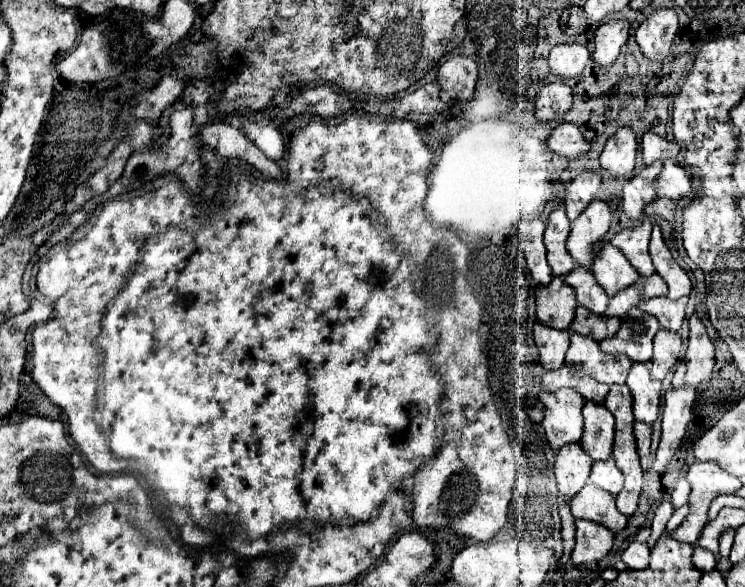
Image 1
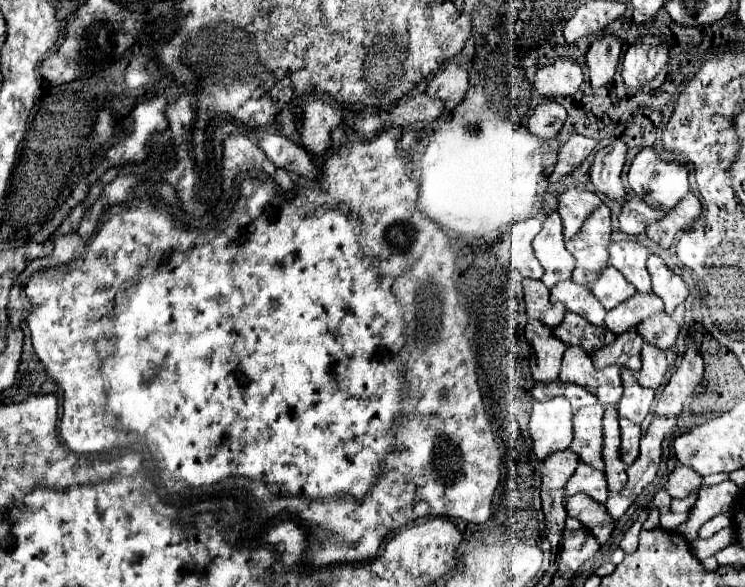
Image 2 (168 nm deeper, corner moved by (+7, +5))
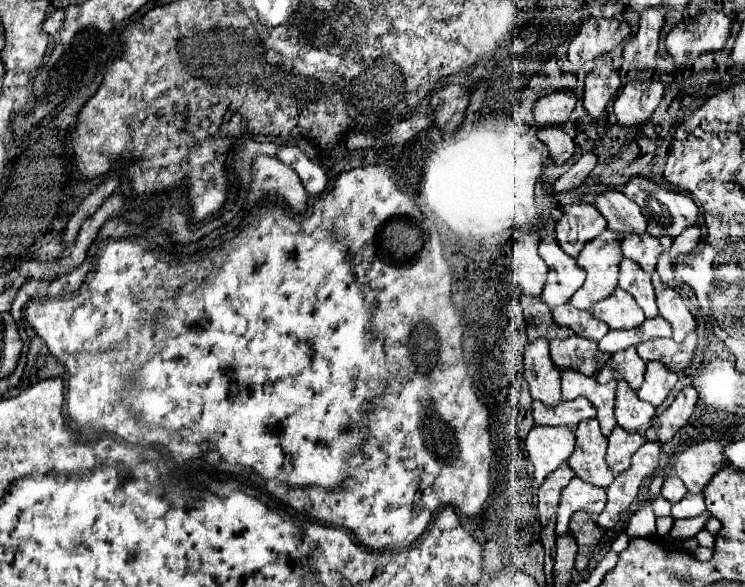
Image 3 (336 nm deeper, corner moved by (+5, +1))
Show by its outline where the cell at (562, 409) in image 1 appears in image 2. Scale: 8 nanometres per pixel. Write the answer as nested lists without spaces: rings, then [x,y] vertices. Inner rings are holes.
[[[555,397],[547,403],[535,403],[529,419],[533,453],[543,461],[553,451],[567,449],[573,441],[571,425],[573,409],[565,397]]]

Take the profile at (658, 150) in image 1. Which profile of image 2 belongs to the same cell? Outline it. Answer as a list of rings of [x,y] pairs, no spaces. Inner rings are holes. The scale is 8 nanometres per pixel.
[[[647,147],[643,149],[631,163],[631,169],[627,173],[629,179],[629,187],[643,197],[643,201],[653,207],[653,209],[661,209],[665,213],[669,213],[687,193],[689,193],[689,181],[687,181],[689,173],[685,167],[675,165],[675,163],[665,163],[657,157],[655,147]]]

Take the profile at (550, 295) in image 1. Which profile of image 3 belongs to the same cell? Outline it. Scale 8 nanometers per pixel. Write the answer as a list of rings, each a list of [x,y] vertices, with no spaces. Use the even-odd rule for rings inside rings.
[[[521,295],[519,301],[521,301],[521,307],[523,307],[525,321],[527,321],[527,337],[529,339],[537,339],[537,337],[567,339],[567,335],[573,333],[569,327],[561,327],[553,321],[551,309],[539,297]]]

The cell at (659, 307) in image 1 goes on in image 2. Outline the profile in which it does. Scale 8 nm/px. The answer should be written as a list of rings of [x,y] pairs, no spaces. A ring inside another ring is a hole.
[[[679,307],[673,315],[667,315],[667,313],[653,315],[651,319],[645,319],[643,323],[639,323],[637,331],[647,343],[659,349],[675,349],[675,341],[683,323],[683,313],[685,309]]]

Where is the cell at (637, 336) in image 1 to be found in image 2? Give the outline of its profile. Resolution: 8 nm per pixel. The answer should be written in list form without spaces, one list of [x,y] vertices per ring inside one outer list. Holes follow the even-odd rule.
[[[629,329],[627,333],[619,335],[615,339],[615,343],[611,343],[609,347],[595,351],[591,355],[591,359],[593,359],[595,367],[605,367],[605,365],[617,363],[617,365],[629,367],[633,373],[637,373],[641,367],[641,359],[639,359],[641,347],[643,347],[643,339],[637,333],[637,329]]]

